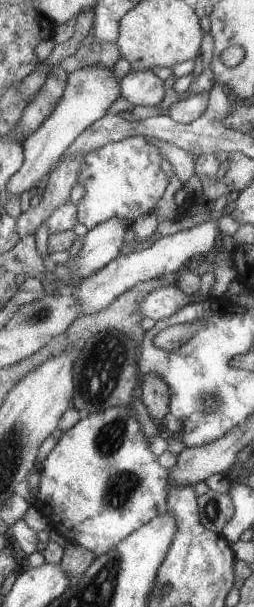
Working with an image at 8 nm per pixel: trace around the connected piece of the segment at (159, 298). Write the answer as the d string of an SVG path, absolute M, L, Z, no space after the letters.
M169 286L151 291L141 303L141 315L149 317L156 322L163 321L179 313L183 307L193 303L191 296L187 295L177 286Z

